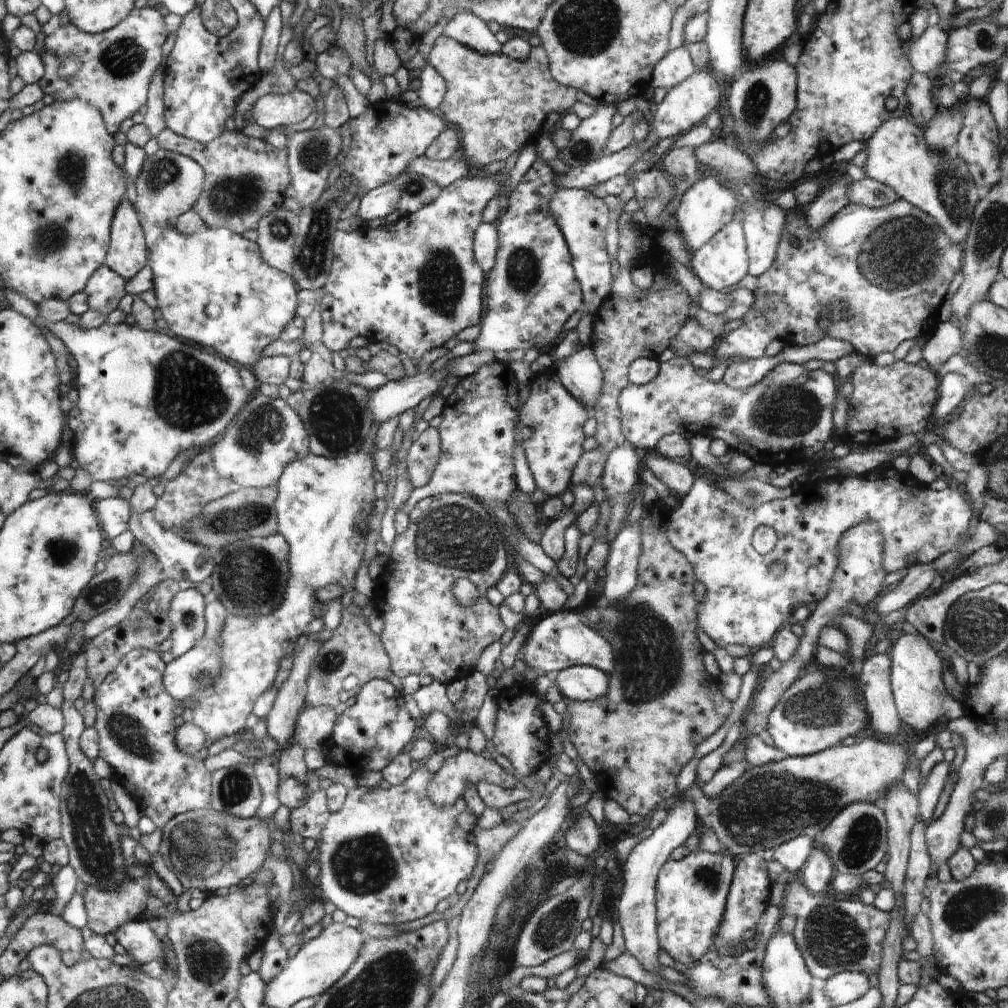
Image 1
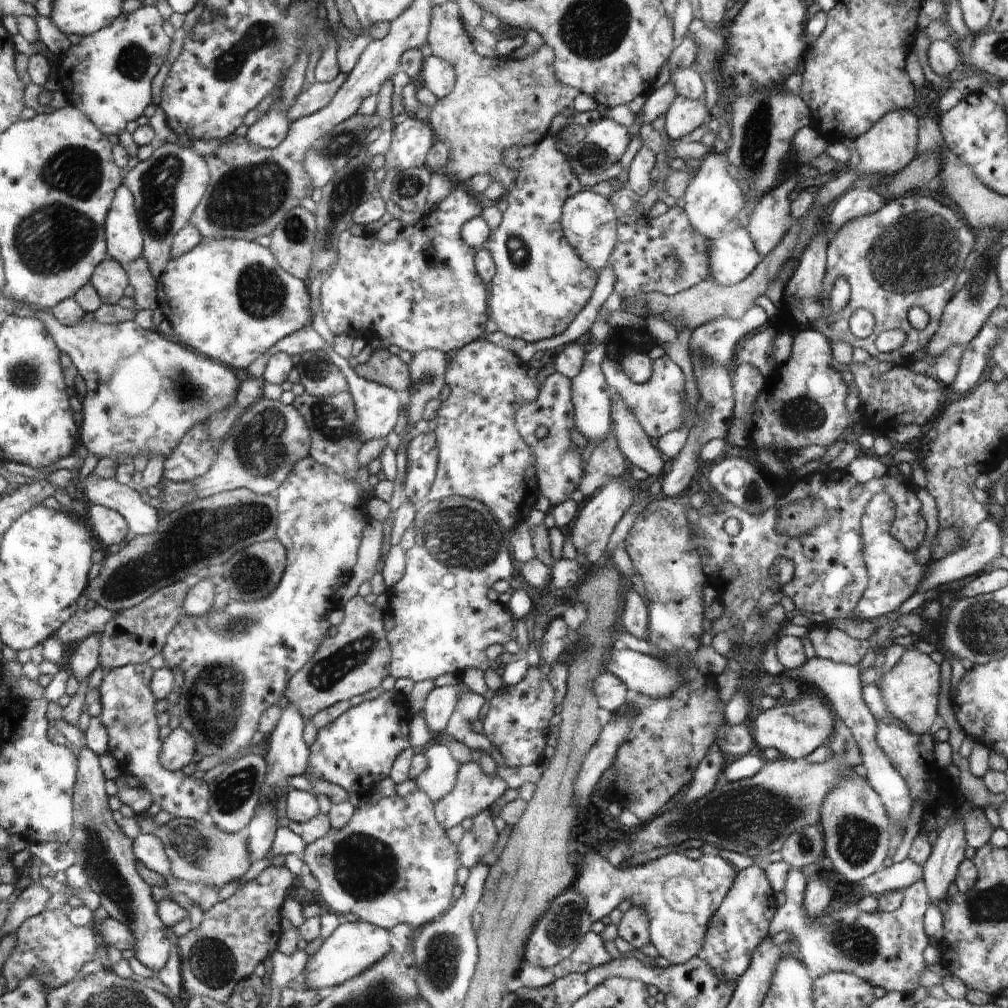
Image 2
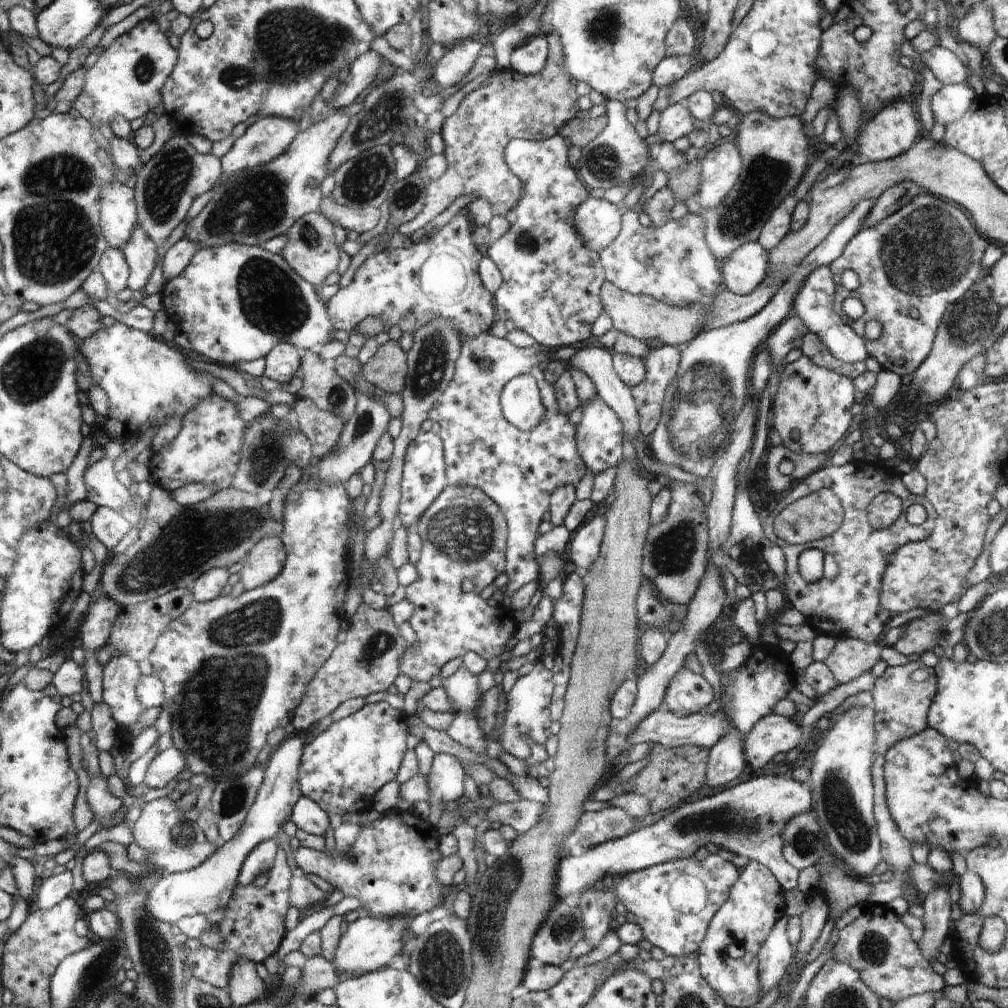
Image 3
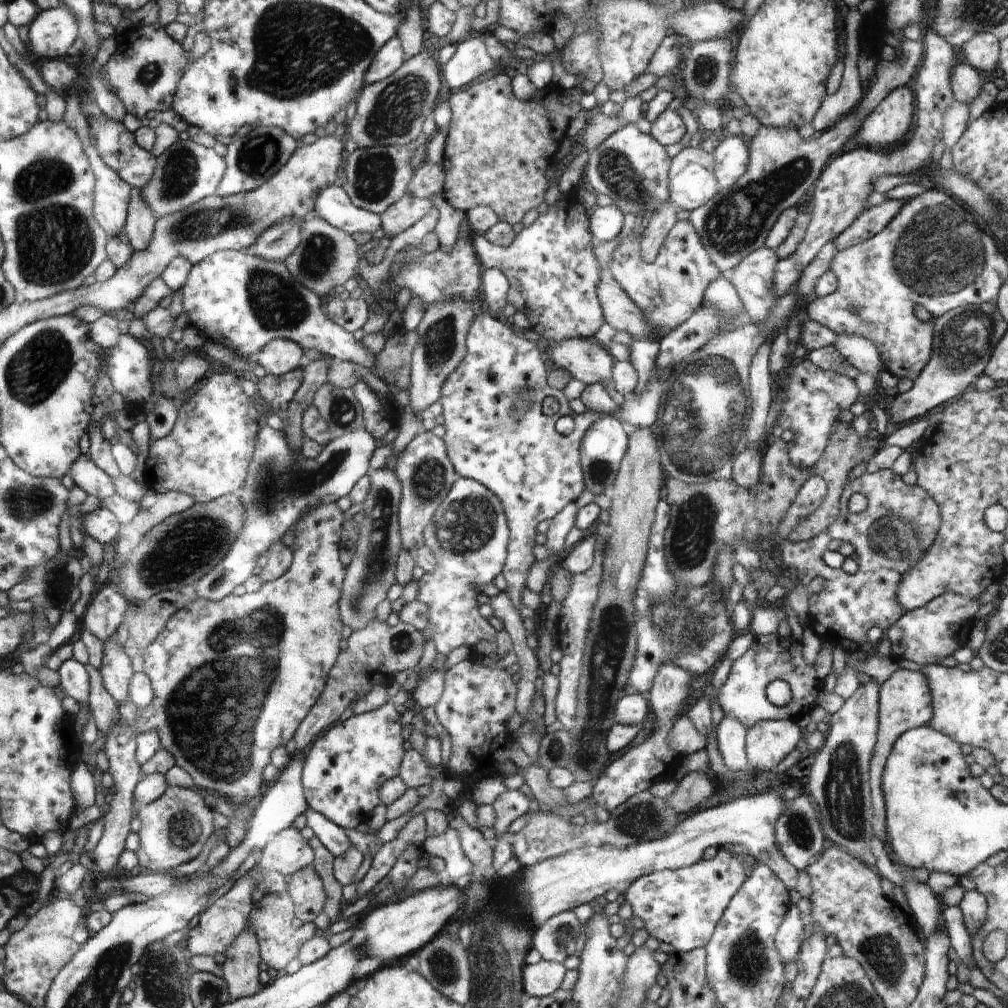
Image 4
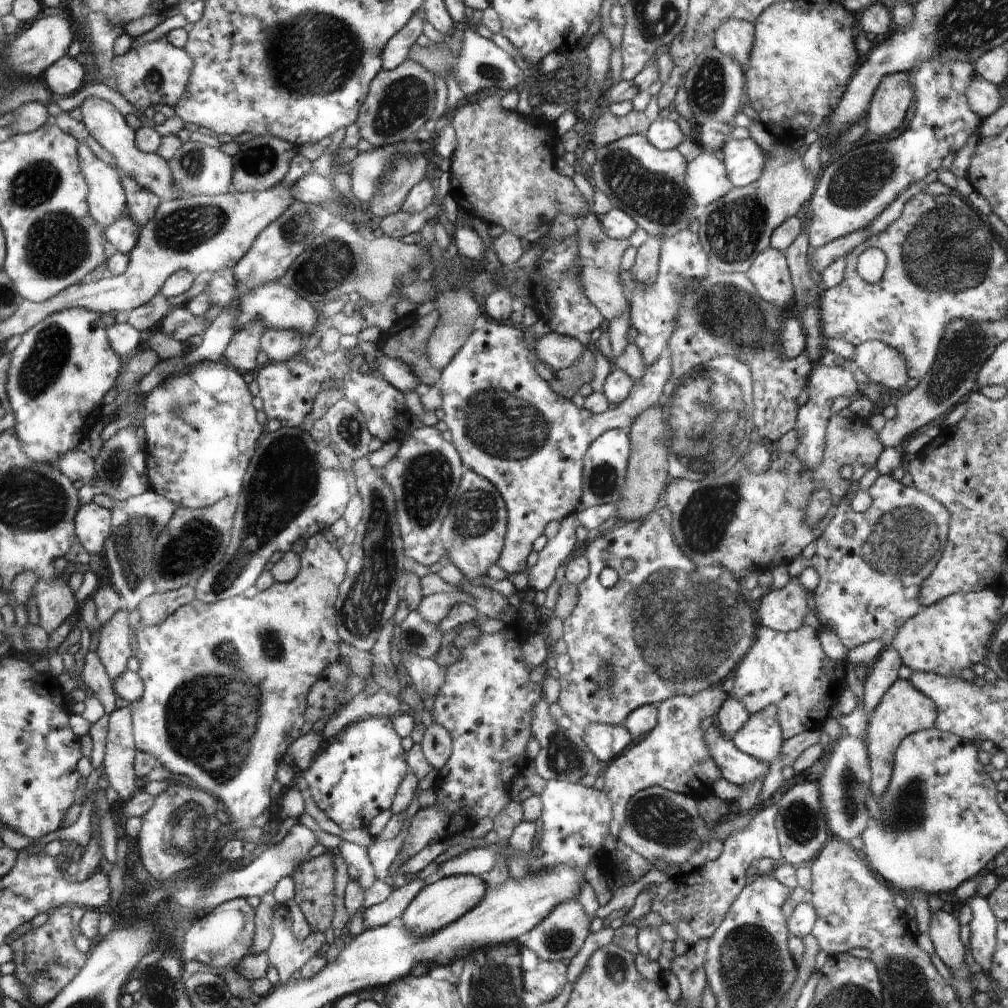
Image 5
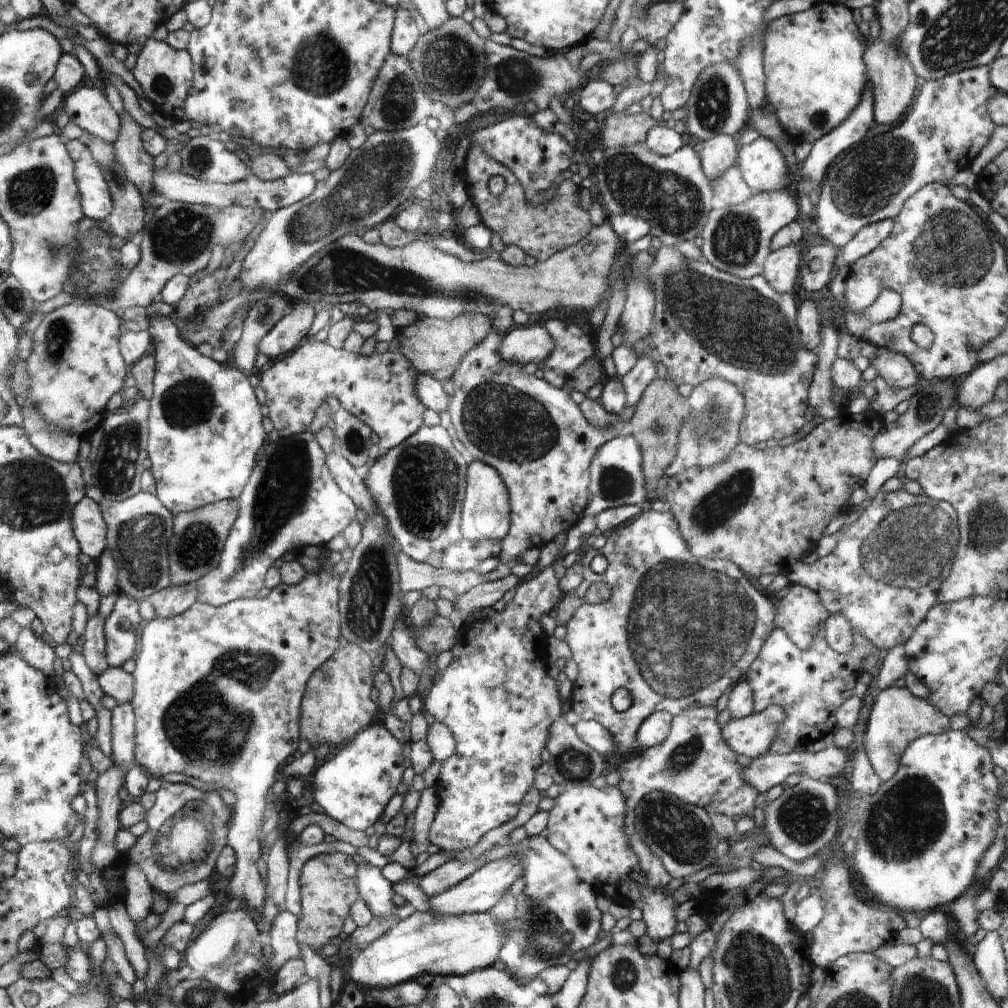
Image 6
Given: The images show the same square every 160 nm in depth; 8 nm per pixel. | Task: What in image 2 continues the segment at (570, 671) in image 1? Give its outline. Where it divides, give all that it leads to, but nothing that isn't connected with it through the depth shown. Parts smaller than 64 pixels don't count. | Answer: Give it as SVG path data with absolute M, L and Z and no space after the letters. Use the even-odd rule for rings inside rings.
M600 672L592 680L592 694L596 696L598 706L608 712L616 712L627 702L629 694L626 686L609 672Z

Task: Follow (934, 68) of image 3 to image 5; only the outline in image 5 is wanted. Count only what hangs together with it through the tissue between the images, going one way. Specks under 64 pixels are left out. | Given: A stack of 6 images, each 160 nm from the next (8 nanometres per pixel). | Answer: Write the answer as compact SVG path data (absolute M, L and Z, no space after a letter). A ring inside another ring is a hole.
M975 75L967 86L967 99L970 108L979 114L982 120L994 114L1006 100L1002 99L1000 87Z

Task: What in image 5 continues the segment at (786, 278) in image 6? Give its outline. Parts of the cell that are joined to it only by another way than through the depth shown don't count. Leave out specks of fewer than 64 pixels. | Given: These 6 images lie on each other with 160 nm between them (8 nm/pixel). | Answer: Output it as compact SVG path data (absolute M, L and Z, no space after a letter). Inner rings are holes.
M769 246L756 257L746 274L755 286L757 293L770 305L775 304L777 309L781 311L784 309L786 302L795 294L791 283L789 264L787 263L786 255L781 250L776 250Z

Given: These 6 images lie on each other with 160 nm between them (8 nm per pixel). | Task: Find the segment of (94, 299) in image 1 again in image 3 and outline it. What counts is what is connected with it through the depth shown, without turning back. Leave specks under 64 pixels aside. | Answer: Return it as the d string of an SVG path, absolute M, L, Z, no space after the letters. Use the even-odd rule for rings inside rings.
M110 246L107 253L103 255L97 271L100 272L100 276L106 282L108 295L116 296L117 294L124 294L124 290L128 290L130 268L126 256L120 248Z

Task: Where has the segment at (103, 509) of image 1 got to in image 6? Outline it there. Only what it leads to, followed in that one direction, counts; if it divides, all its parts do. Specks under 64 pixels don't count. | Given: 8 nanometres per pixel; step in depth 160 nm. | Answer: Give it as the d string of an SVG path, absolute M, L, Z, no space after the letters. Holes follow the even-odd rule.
M90 497L83 498L74 508L75 537L80 541L80 548L94 561L100 560L100 555L107 550L107 524L99 503Z

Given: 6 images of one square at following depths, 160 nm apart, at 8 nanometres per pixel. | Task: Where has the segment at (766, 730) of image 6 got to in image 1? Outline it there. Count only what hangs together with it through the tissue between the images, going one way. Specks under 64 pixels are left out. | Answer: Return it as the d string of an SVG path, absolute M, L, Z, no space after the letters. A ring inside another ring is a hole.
M814 670L784 690L768 716L766 730L783 756L806 757L817 754L847 737L861 734L868 726L868 712L858 703L854 679L850 676L838 670Z

